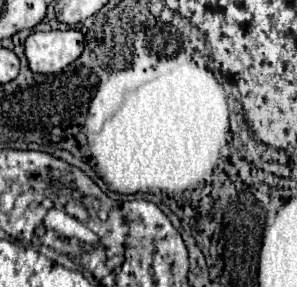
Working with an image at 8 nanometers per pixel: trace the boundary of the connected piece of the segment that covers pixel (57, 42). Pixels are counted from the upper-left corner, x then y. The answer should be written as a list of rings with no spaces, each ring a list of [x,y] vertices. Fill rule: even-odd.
[[[78,30],[34,32],[26,40],[26,58],[36,74],[56,74],[80,58],[84,36]]]

